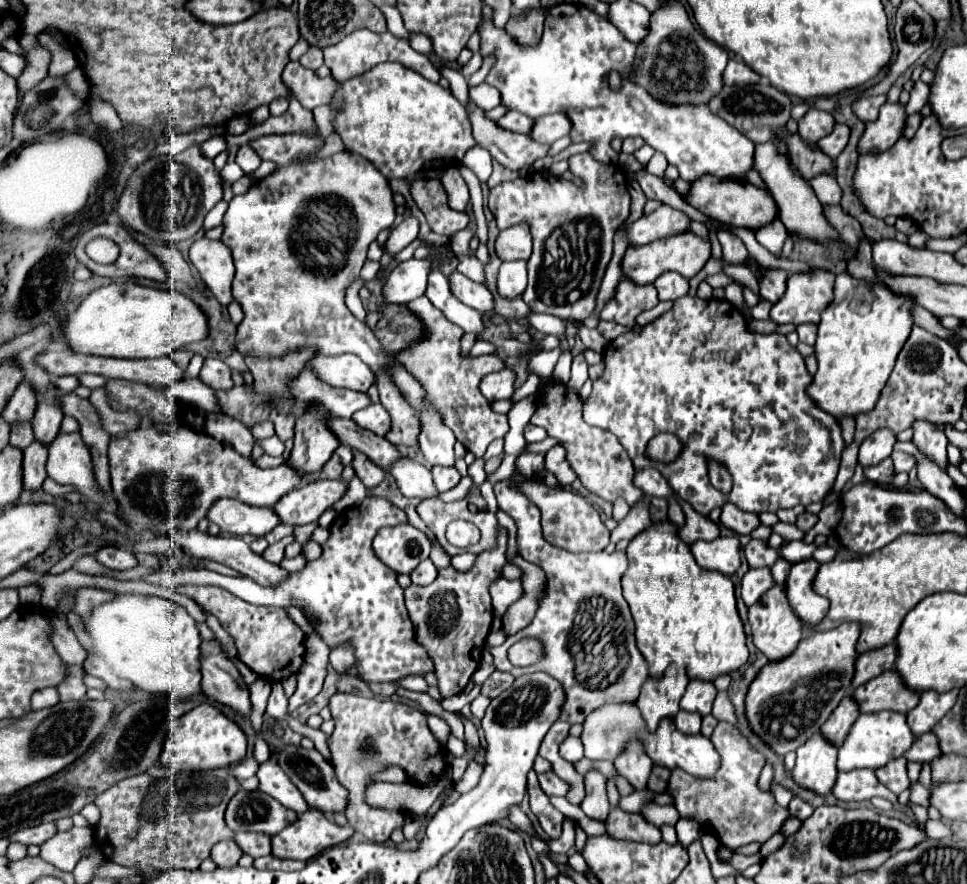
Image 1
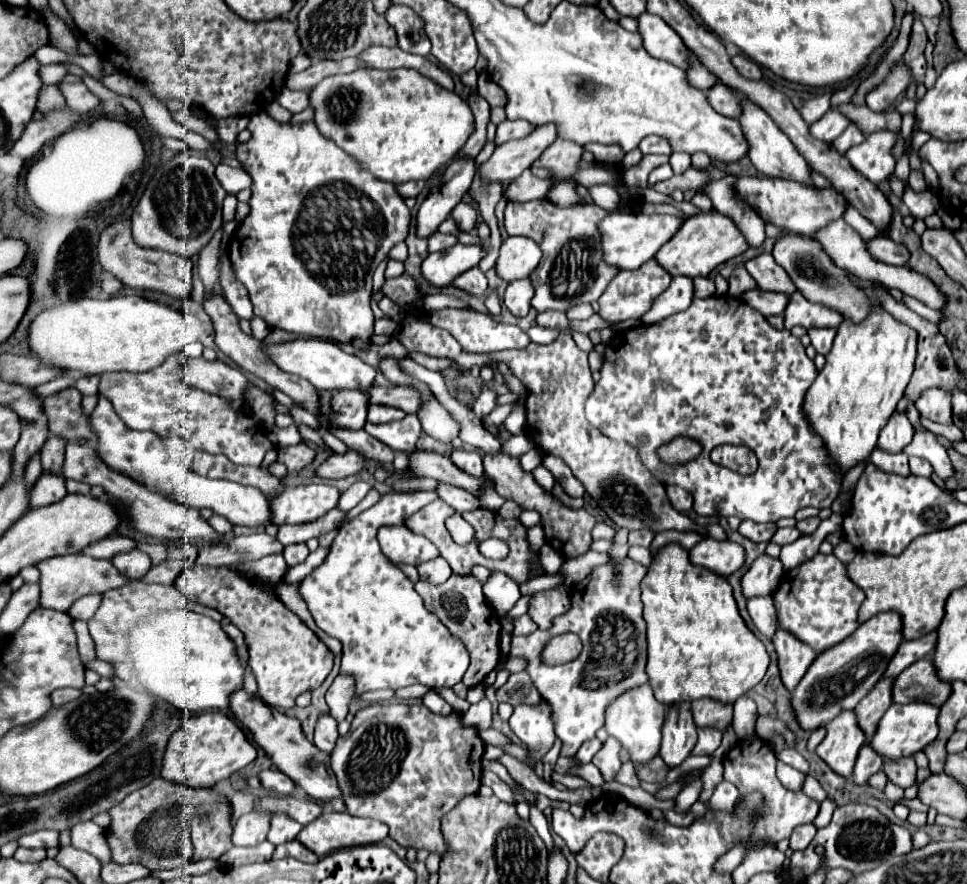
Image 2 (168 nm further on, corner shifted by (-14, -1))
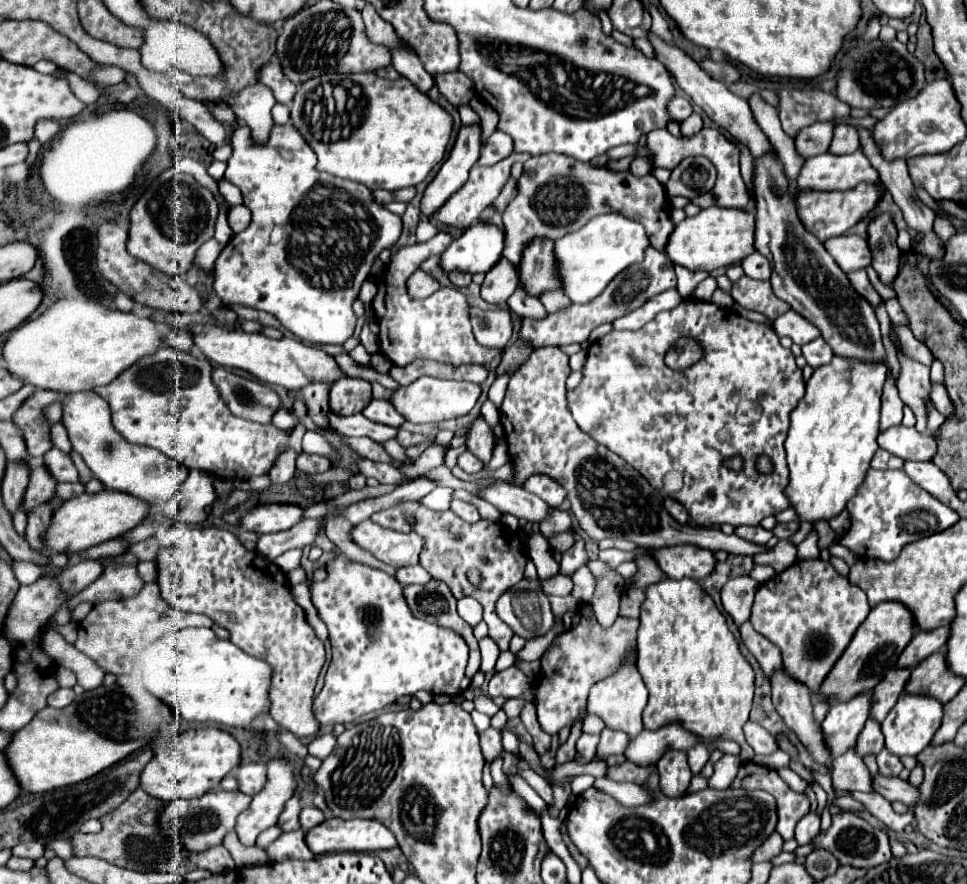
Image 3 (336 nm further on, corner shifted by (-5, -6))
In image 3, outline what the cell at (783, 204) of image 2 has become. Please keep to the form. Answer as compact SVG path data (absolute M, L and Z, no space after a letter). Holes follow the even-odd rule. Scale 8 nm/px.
M862 182L852 190L844 192L810 192L810 194L798 194L796 196L796 206L798 206L798 216L802 218L802 224L806 230L810 230L820 242L832 236L840 236L852 226L856 226L860 220L864 220L874 206L880 202L880 198L886 194L886 188L882 184L868 184Z

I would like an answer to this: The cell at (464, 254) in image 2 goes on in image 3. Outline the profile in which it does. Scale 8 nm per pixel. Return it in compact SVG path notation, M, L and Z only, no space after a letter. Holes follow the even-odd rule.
M476 222L466 228L466 232L452 240L452 244L442 254L440 266L450 270L460 270L468 274L486 274L500 258L504 250L504 230L492 222Z

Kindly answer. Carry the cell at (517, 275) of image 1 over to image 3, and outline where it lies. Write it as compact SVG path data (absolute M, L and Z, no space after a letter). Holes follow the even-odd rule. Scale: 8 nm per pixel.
M494 308L494 310L470 310L470 320L474 328L476 342L484 348L492 350L504 350L510 336L512 336L512 320L510 312L506 308Z

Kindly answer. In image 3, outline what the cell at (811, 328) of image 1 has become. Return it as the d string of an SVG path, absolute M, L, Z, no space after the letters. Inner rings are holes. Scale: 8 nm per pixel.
M816 338L814 342L808 342L806 346L802 346L802 354L804 354L808 366L814 370L820 366L826 366L834 356L830 346L826 346L824 338Z

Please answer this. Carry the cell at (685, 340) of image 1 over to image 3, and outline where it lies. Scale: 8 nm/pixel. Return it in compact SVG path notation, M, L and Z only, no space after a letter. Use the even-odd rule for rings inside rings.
M684 298L680 306L658 314L636 332L612 330L604 338L592 342L586 356L580 384L568 392L568 408L576 424L598 444L616 452L632 468L636 468L650 482L650 486L660 492L660 496L678 500L688 510L692 524L756 526L762 518L790 508L784 498L788 482L784 442L790 428L790 412L804 396L804 378L792 352L780 346L780 340L770 324L746 320L732 308L714 306L712 302L702 302L698 298ZM680 336L692 336L702 342L706 356L692 368L674 372L664 364L664 354ZM636 360L642 362L642 368L634 364ZM742 398L756 400L762 406L762 418L752 426L736 424L734 414ZM760 454L770 454L774 460L774 472L768 476L756 472L754 462ZM734 456L742 458L742 470L726 466L726 460ZM674 470L682 472L684 484L678 492L668 492L664 488L664 478Z

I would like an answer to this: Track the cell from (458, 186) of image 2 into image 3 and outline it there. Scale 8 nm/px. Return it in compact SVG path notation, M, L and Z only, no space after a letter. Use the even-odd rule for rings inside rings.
M480 124L460 126L448 160L442 164L440 172L424 192L420 204L420 212L424 216L434 214L434 210L438 210L438 206L442 206L442 202L446 202L450 194L454 194L454 190L460 190L466 184L470 168L480 158L480 150L482 150L482 126Z

